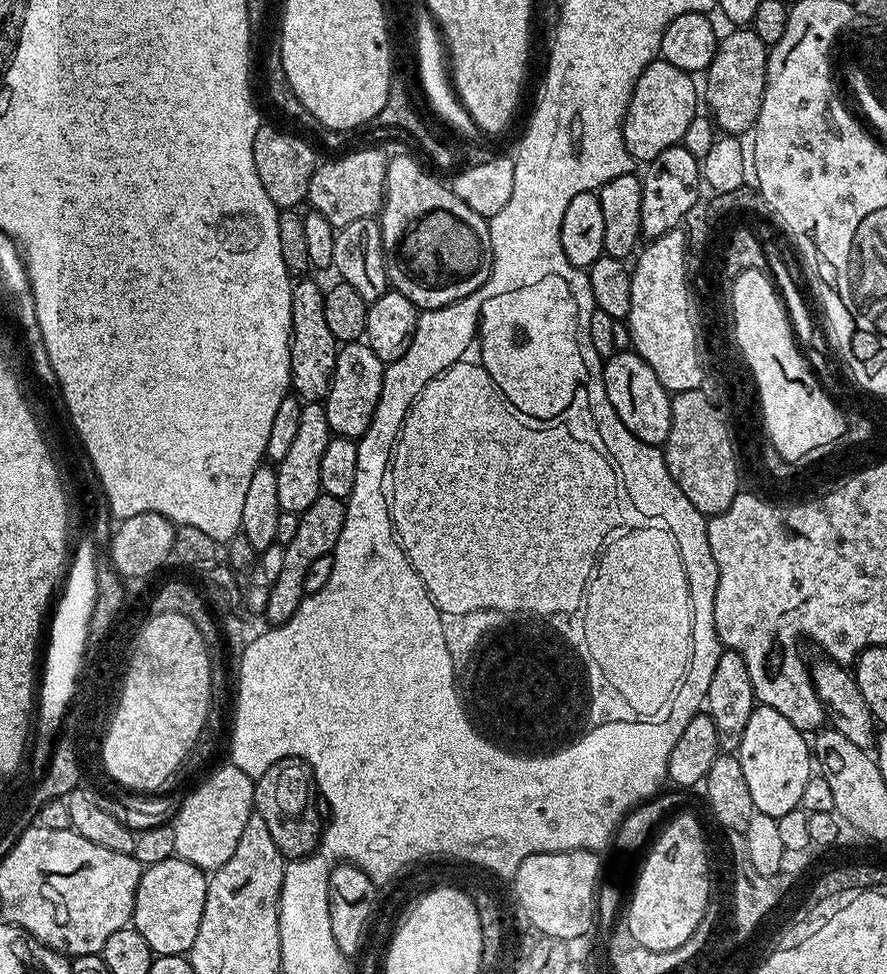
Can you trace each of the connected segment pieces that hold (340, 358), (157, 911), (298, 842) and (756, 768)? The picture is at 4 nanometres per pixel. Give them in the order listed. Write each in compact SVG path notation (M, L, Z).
M348 342L337 351L332 381L322 401L333 436L359 441L366 434L382 394L385 367L367 342Z
M174 855L166 858L166 862L147 865L140 873L131 927L146 938L156 956L183 956L191 950L194 938L198 938L207 893L206 873L180 856Z
M286 759L270 766L254 780L252 802L259 816L266 818L266 827L284 857L299 858L316 851L322 835L321 805L318 803L316 776L307 762Z
M760 704L750 714L750 722L746 722L746 734L742 734L742 742L738 749L742 774L746 777L746 786L750 786L750 798L754 798L754 806L757 812L770 814L771 816L781 816L790 810L800 807L802 790L806 782L814 774L814 756L810 751L810 744L806 741L805 733L798 731L794 725L778 710L770 706Z

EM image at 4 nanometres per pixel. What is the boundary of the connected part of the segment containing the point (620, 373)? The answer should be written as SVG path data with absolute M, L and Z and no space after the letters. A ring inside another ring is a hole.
M617 351L603 361L604 385L610 398L610 406L618 414L618 418L642 442L663 445L670 434L670 418L672 417L672 401L670 393L658 382L654 370L635 351Z

